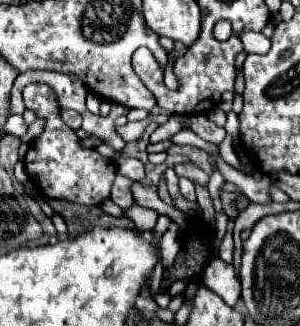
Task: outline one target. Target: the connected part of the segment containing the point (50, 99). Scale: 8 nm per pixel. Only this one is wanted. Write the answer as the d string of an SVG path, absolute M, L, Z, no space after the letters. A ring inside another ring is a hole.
M29 84L23 90L25 106L45 118L45 130L37 136L25 156L29 182L47 198L69 200L83 206L99 206L111 196L111 186L117 176L115 160L99 156L95 150L83 150L77 142L75 130L65 126L59 118L59 104L55 92L47 84Z

